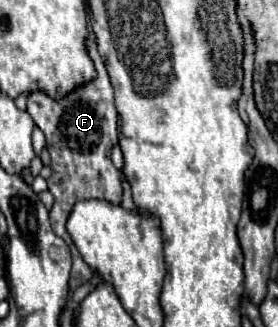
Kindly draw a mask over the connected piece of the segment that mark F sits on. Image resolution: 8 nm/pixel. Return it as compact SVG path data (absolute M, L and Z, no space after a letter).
M89 32L85 40L87 52L95 64L97 76L91 82L85 82L77 88L73 88L67 96L53 100L49 94L35 90L29 94L27 100L27 112L35 120L35 124L43 130L47 138L47 150L51 154L51 178L49 192L55 196L55 204L51 208L51 228L57 236L61 236L73 256L73 268L71 268L71 280L69 286L75 290L77 286L91 280L93 270L85 264L81 256L77 256L77 248L71 244L69 234L65 230L65 222L69 218L69 212L77 200L85 198L99 198L119 204L121 202L121 170L117 170L111 162L111 148L117 144L117 110L113 106L113 86L109 82L109 74L105 70L105 64L97 52L97 42L93 32Z

